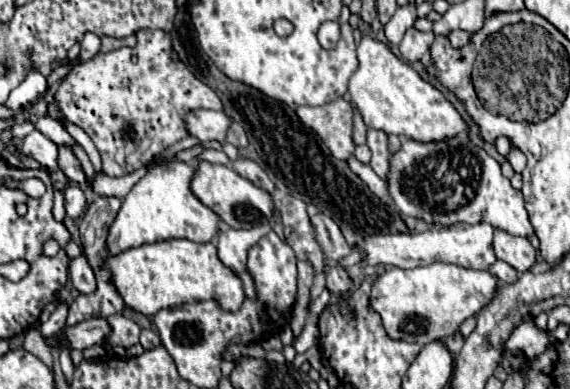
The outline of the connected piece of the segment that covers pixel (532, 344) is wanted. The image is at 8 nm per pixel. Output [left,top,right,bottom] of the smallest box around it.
[503,316,551,358]

